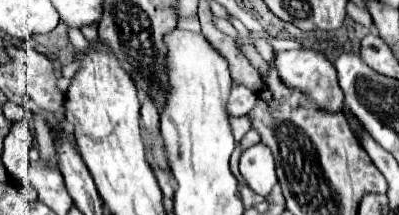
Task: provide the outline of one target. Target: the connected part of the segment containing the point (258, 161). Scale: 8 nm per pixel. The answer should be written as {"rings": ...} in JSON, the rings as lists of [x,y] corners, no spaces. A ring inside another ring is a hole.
{"rings":[[[255,144],[241,154],[239,172],[249,184],[249,188],[261,196],[269,196],[271,188],[277,184],[275,160],[265,144]]]}

